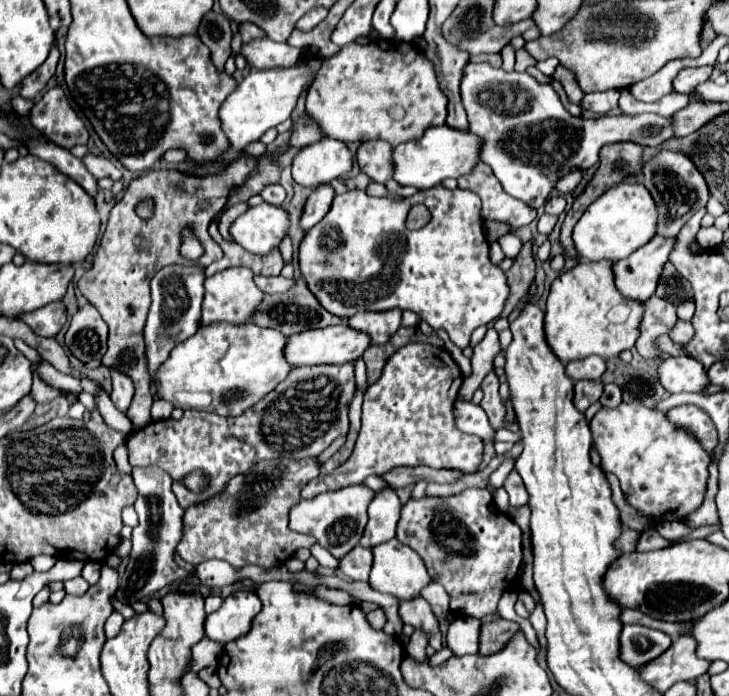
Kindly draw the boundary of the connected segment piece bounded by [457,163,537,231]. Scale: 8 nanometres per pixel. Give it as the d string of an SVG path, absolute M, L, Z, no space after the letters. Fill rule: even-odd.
M479 163L473 173L459 177L457 183L459 189L469 189L479 195L483 221L507 223L515 231L519 227L529 225L537 217L537 211L533 207L525 205L523 201L517 201L515 197L503 191L501 183L485 163Z

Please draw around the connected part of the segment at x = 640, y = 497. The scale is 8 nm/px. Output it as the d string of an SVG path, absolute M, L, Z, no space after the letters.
M621 403L615 409L601 407L589 421L589 427L593 435L593 445L601 457L601 467L619 477L625 499L639 511L659 521L681 521L687 513L695 511L703 503L709 477L709 455L687 431L671 425L659 409L649 409L641 403Z

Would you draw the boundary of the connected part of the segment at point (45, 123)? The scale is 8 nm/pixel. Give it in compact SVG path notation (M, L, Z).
M63 89L45 91L29 113L31 123L45 133L55 145L71 149L73 145L87 145L89 131L69 105Z

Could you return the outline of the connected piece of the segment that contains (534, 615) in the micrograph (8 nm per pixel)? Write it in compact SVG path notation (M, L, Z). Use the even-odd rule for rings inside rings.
M536 603L534 611L529 616L529 621L536 631L541 646L546 649L547 641L544 634L546 629L546 616L541 603Z

